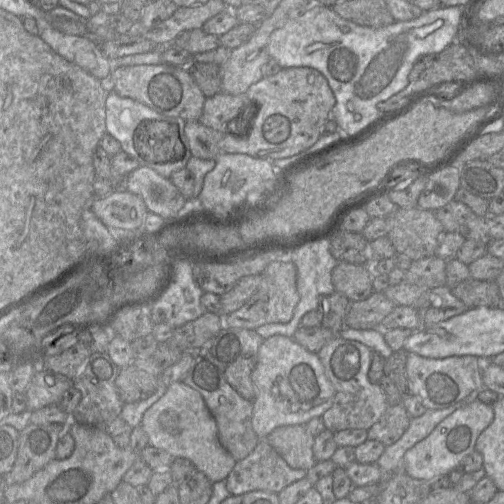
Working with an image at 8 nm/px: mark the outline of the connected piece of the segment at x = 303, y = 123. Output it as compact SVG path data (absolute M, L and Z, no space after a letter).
M310 67L282 68L273 76L263 77L257 83L251 85L246 92L251 107L239 120L238 133L226 133L220 141L222 153L241 153L255 158L263 158L270 161L297 155L314 145L321 135L324 134L324 125L331 116L331 111L336 104L334 92L328 79L318 70Z

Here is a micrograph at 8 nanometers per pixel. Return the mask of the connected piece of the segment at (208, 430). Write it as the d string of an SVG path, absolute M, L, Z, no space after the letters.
M184 382L171 383L162 398L144 414L141 427L149 438L149 445L164 450L174 458L186 458L212 483L225 481L233 470L236 460L220 444L217 424L201 394Z

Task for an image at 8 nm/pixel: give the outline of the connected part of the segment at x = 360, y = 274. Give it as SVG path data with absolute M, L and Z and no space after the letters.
M339 262L332 271L332 283L351 302L365 300L374 292L372 269L367 265Z

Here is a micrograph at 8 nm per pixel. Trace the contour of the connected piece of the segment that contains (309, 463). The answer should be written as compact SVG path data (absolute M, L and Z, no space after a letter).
M305 425L275 428L266 441L293 469L309 470L317 461L313 454L314 436Z

